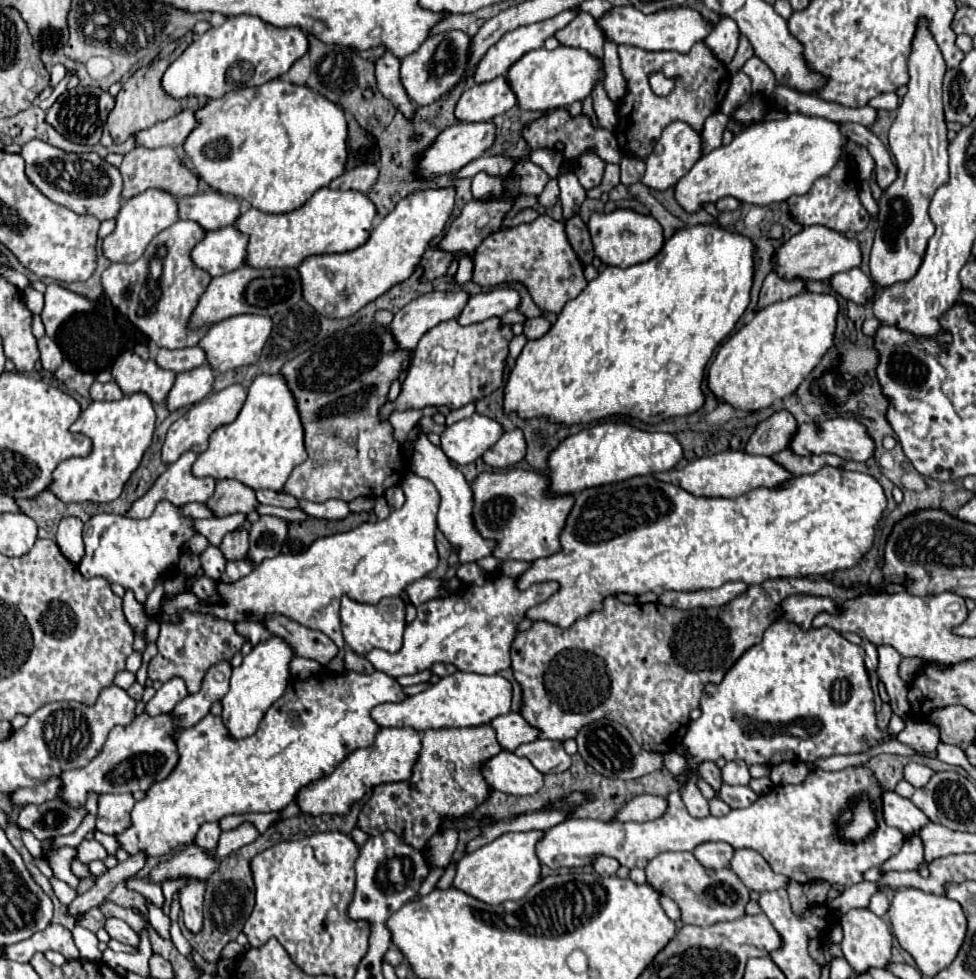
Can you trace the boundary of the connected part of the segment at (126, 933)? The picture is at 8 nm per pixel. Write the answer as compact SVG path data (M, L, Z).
M108 917L104 929L108 931L108 935L110 935L112 939L116 939L116 941L120 941L120 943L124 943L124 945L130 945L130 947L134 947L134 949L140 945L140 935L138 935L134 929L130 929L122 919Z

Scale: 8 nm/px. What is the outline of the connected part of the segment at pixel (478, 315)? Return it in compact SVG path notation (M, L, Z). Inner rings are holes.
M496 287L488 293L478 293L470 297L466 309L458 315L460 325L472 325L486 321L490 317L502 317L504 313L518 309L520 293L512 287Z

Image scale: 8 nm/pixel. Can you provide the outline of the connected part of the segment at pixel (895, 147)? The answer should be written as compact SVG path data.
M924 21L918 27L918 37L914 37L908 73L908 93L898 107L898 115L888 135L890 151L896 157L898 177L878 199L878 229L870 251L870 277L878 287L910 281L920 269L928 239L934 235L934 225L928 215L930 197L934 195L934 189L946 181L948 173L948 139L942 111L942 77L946 73L946 63L942 61L942 53L938 53L938 45L934 45Z

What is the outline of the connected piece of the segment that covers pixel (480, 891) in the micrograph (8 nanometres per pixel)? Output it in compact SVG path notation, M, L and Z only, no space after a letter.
M524 831L524 833L504 833L498 839L482 845L480 849L466 853L456 867L454 887L464 893L488 903L500 905L504 901L522 899L538 881L542 873L540 859L536 855L536 843L544 837L544 831Z

